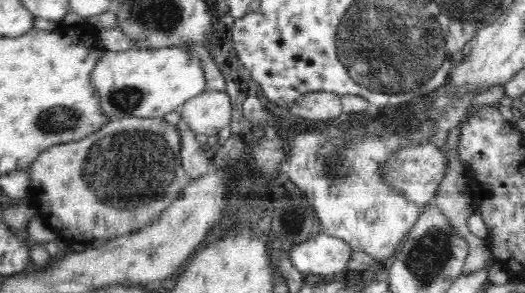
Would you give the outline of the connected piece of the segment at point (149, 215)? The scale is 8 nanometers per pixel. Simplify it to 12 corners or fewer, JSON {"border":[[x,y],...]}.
{"border":[[128,115],[27,168],[49,233],[111,241],[191,182],[179,129]]}

